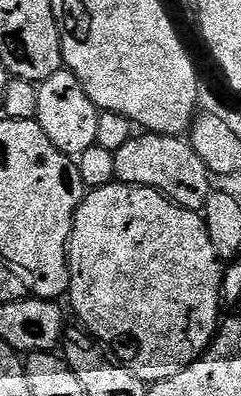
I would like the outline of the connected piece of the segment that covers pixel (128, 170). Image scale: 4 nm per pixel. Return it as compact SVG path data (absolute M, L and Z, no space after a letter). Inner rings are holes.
M137 133L114 151L116 181L158 190L182 208L203 211L214 191L214 175L194 152L191 141L170 134Z

